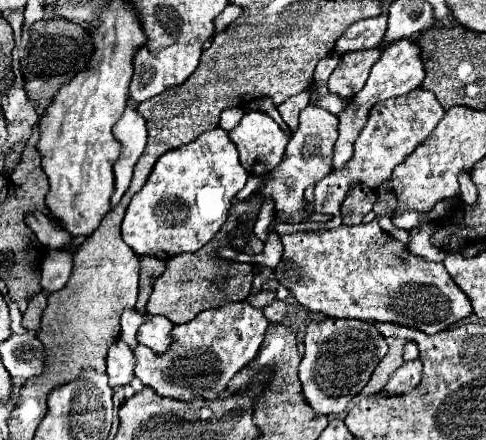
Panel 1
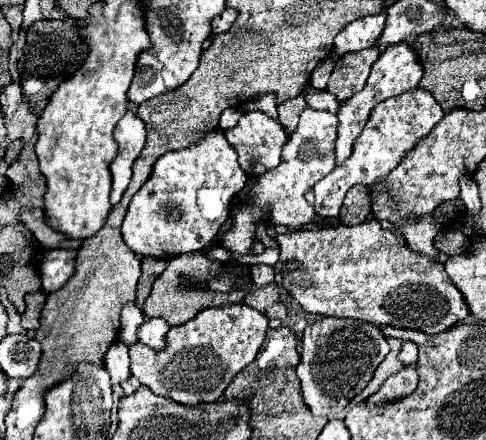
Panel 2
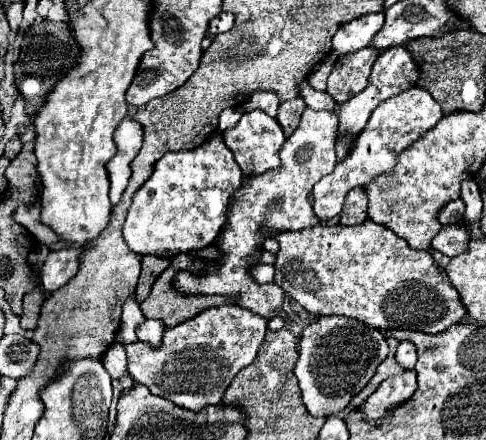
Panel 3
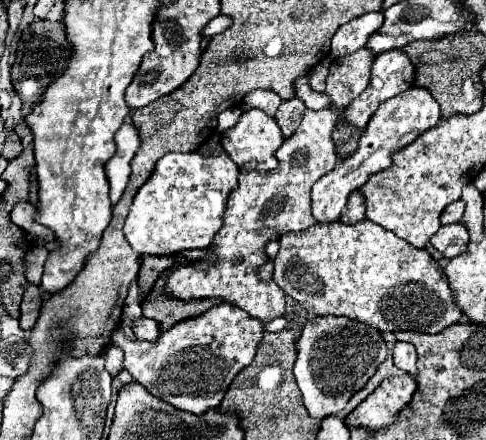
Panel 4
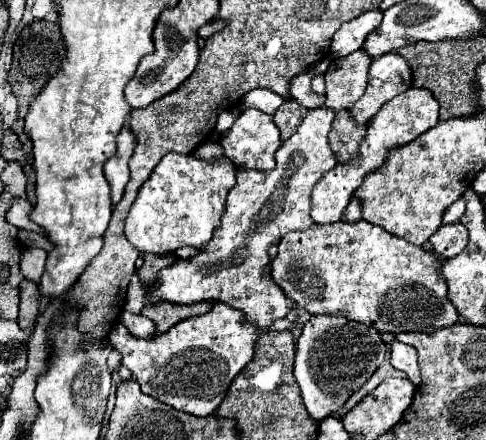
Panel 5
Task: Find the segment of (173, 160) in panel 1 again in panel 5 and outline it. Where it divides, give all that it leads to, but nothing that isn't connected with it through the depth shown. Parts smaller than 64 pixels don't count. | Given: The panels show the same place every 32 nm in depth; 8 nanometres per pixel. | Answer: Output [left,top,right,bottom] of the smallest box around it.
[126,154,236,254]

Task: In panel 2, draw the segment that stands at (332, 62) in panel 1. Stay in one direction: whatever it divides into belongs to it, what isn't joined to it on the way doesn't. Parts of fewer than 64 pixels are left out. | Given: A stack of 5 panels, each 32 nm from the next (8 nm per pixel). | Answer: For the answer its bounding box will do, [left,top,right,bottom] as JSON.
[310,54,338,90]

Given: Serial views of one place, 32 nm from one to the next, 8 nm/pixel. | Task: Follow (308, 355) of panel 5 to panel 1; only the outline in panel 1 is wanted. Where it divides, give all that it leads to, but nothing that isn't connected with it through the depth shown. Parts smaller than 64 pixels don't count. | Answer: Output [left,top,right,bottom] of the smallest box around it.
[298,318,388,416]

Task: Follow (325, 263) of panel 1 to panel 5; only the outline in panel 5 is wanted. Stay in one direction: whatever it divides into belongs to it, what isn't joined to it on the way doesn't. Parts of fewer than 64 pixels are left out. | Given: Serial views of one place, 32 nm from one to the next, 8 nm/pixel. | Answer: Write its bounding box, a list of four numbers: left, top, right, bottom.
[272,220,468,332]

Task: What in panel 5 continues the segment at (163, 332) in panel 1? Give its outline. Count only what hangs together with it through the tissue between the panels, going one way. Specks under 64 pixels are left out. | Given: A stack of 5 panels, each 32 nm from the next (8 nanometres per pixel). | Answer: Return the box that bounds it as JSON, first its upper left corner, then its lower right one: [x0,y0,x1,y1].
[120,310,154,338]

